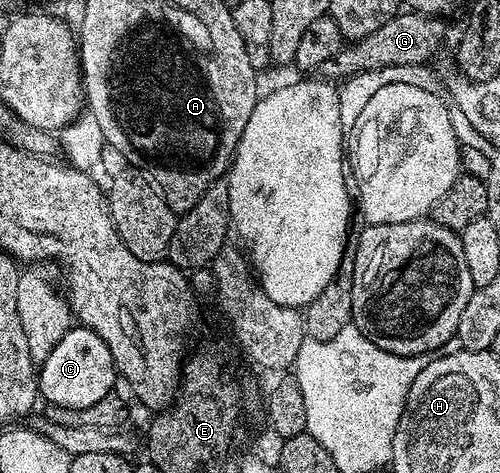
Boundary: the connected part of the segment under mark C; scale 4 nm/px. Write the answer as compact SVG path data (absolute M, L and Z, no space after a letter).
M72 326L60 342L52 349L52 354L44 358L37 369L38 391L47 405L55 404L72 410L84 410L104 398L104 394L115 391L116 369L112 350L91 328Z

